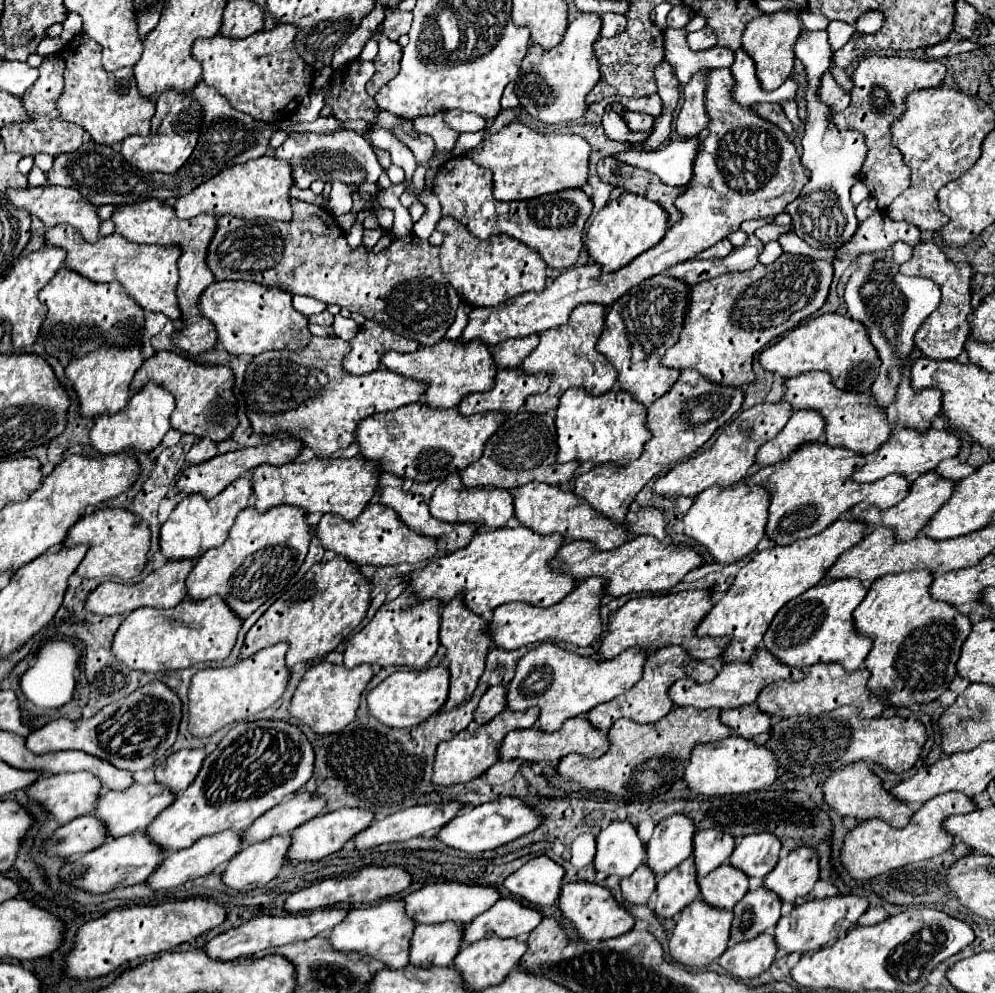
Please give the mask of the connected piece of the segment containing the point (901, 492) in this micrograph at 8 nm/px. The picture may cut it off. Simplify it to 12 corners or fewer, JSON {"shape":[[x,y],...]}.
{"shape":[[802,445],[748,477],[770,493],[766,537],[790,545],[862,501],[888,509],[904,477],[852,481],[864,457]]}

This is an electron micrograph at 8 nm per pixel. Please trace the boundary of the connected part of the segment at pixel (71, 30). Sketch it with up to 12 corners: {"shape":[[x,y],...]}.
{"shape":[[71,12],[63,22],[62,41],[68,43],[82,30],[82,19]]}

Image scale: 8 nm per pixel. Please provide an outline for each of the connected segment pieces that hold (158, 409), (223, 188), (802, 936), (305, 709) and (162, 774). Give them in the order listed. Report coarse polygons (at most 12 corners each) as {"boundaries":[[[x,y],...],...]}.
{"boundaries":[[[158,385],[96,417],[98,453],[150,453],[168,433],[174,397]],[[264,155],[182,195],[200,213],[290,221],[292,169]],[[856,895],[796,905],[776,945],[810,953],[838,941],[866,909]],[[320,661],[288,713],[314,733],[336,733],[356,715],[370,665]],[[182,749],[154,767],[172,793],[196,779],[204,749]]]}

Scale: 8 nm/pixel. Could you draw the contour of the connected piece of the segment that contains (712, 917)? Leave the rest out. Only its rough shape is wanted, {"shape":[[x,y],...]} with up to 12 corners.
{"shape":[[704,901],[680,913],[670,957],[704,969],[726,951],[732,911]]}

